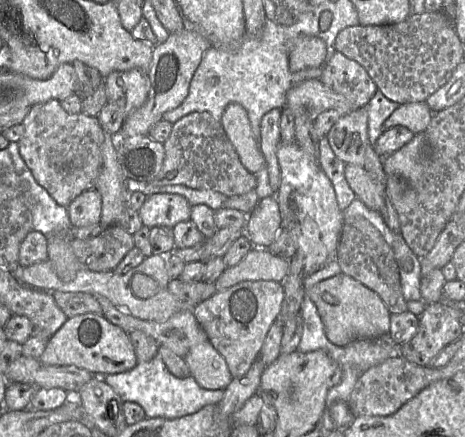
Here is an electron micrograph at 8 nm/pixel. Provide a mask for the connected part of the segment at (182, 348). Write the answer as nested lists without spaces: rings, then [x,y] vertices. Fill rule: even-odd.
[[[102,295],[94,296],[100,303],[102,315],[125,332],[141,331],[153,338],[158,345],[171,349],[188,365],[191,375],[204,389],[225,390],[231,383],[233,376],[224,357],[214,348],[208,335],[196,320],[192,308],[187,308],[164,322],[146,321],[136,318],[114,306],[110,300]]]

